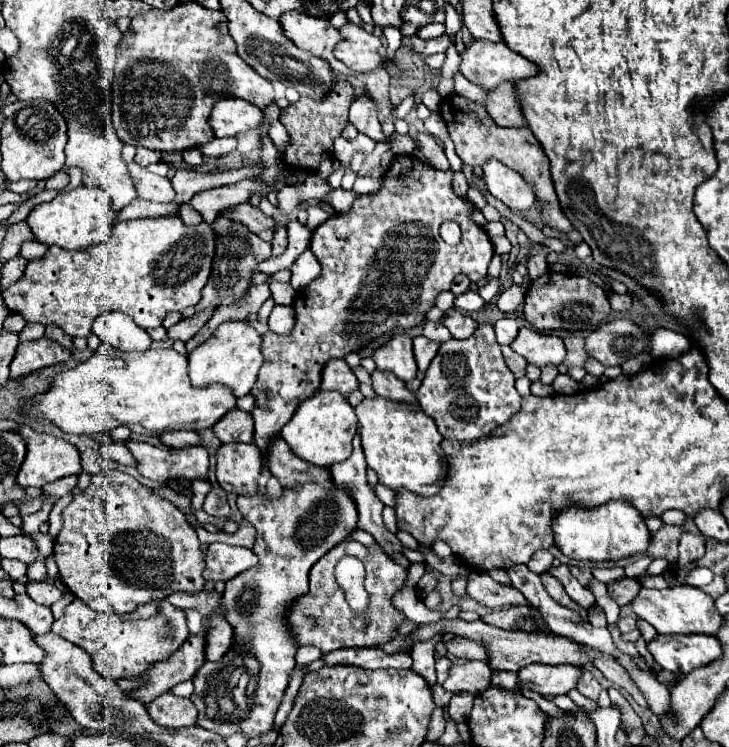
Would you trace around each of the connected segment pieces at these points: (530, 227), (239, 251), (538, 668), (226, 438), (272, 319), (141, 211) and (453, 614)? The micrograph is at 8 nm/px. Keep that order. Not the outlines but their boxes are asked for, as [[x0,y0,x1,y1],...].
[[520,221,546,244],[195,216,271,312],[517,664,581,696],[213,408,253,444],[269,306,295,334],[117,200,177,220],[395,588,459,624]]

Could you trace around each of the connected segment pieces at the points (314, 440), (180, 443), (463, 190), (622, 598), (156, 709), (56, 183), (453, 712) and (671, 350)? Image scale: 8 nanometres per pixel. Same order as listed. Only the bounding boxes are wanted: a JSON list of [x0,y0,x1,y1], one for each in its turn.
[[281,390,357,466],[159,432,203,448],[453,172,469,198],[609,578,641,606],[147,692,197,728],[45,170,69,190],[449,692,473,722],[651,328,691,358]]

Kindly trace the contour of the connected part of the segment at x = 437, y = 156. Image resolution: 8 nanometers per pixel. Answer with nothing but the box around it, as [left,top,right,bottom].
[417,132,449,170]

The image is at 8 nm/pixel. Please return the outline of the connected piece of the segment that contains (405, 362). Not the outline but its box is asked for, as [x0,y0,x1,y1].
[373,334,417,382]

